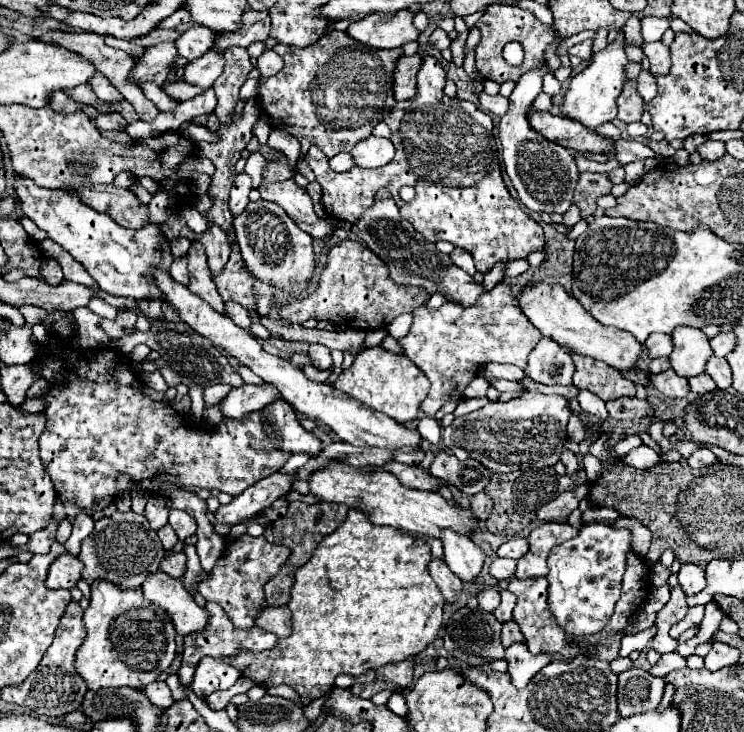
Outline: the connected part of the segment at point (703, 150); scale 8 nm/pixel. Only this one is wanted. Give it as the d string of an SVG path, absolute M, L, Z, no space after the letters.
M706 141L706 143L702 143L700 147L698 147L698 153L700 153L700 157L702 159L706 159L706 161L716 161L716 159L720 159L726 151L724 151L724 143L722 141Z

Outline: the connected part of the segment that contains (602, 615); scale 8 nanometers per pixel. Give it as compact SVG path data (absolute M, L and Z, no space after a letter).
M590 523L584 525L574 539L552 547L548 557L550 573L546 575L550 581L548 605L564 631L572 635L594 635L606 627L614 613L614 605L620 599L630 539L632 535L626 529L612 529L606 523Z

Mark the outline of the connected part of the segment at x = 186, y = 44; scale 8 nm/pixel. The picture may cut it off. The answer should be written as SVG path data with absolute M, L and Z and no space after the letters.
M192 25L186 33L180 35L180 39L176 41L176 47L178 47L178 53L186 59L186 61L192 61L192 59L200 59L214 43L214 37L216 33L212 33L210 29L202 27L202 25Z

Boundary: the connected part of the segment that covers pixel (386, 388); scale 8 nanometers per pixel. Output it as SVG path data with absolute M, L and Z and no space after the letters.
M372 347L356 355L352 367L346 369L342 375L338 375L334 389L358 399L366 407L386 413L398 423L408 423L418 417L418 409L428 395L430 381L408 357L394 355L382 347Z

